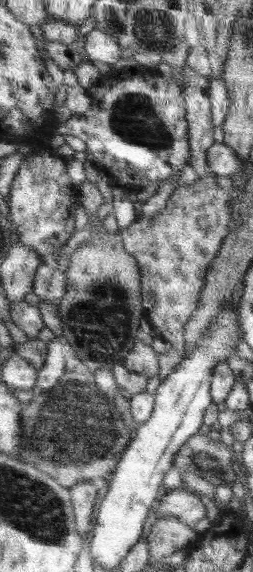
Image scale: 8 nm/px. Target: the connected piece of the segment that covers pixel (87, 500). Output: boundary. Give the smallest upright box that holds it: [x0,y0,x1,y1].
[73,480,99,539]

